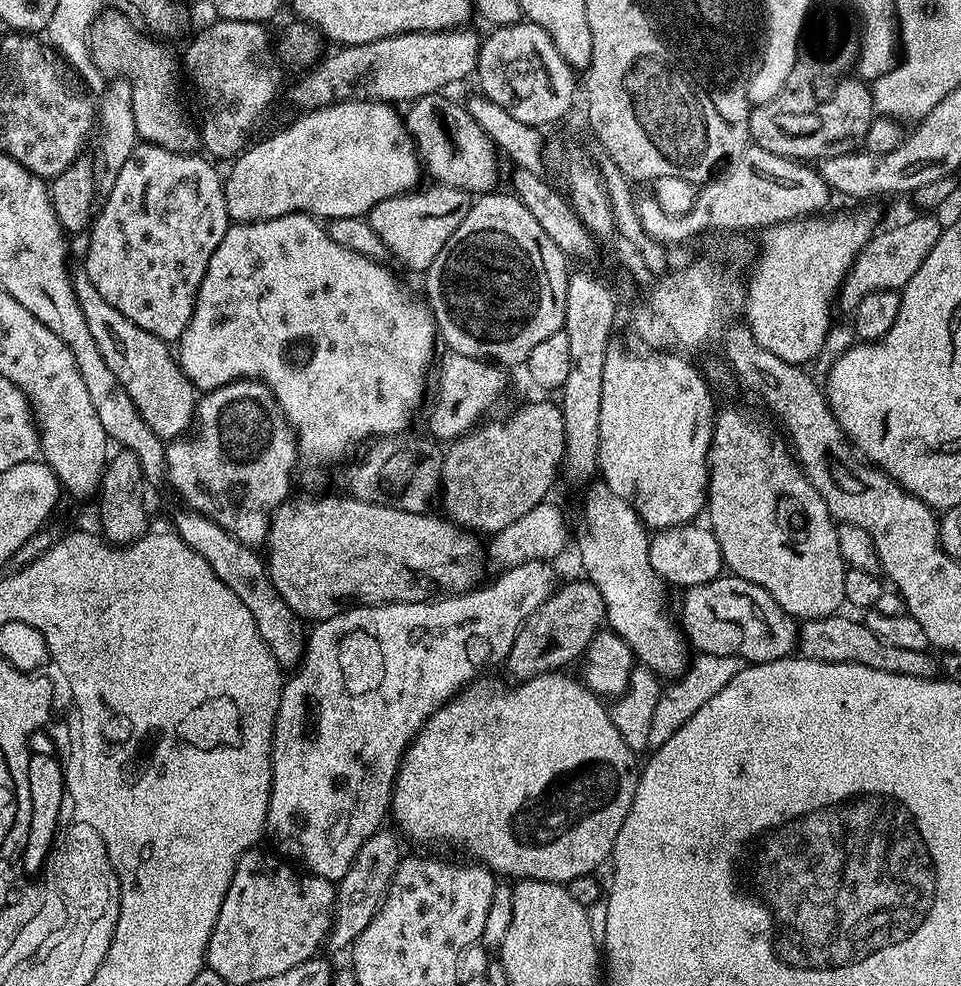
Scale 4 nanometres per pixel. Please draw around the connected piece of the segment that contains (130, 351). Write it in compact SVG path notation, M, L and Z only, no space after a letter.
M73 271L72 285L74 294L78 298L78 306L82 306L82 314L86 317L86 326L90 326L90 334L94 334L94 342L98 342L98 350L102 350L102 358L106 358L106 366L110 366L110 370L114 370L114 378L118 378L118 382L122 382L126 394L130 394L136 411L140 413L146 426L150 426L150 430L154 430L154 434L158 434L165 442L183 437L193 427L196 419L198 389L185 378L173 349L171 352L168 349L171 347L165 341L150 334L150 330L142 330L142 326L134 326L134 322L130 322L130 318L126 318L126 314L114 310L114 306L110 306L110 302L106 302L102 298L102 294L98 294L98 289L94 286L94 282L90 282L87 272Z

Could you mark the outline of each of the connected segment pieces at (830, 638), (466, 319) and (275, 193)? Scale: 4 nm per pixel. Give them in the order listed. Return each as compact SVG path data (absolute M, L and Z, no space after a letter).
M845 614L823 616L817 620L805 620L798 628L798 652L805 660L817 660L827 664L861 664L870 670L886 670L886 674L906 674L910 678L932 678L937 675L938 664L933 653L928 650L901 650L898 646L890 646L890 642L882 642L874 630L870 630L859 619L851 620Z
M493 190L473 199L470 214L466 214L466 218L462 218L462 226L458 226L458 230L454 230L454 234L450 234L450 242L446 242L446 246L442 246L442 250L438 250L438 258L434 258L434 262L430 262L430 266L423 273L422 279L424 279L424 292L428 295L426 307L431 312L433 320L436 321L439 339L443 343L445 340L451 351L466 354L470 358L486 360L490 364L501 366L509 366L508 364L523 365L528 359L530 350L534 350L534 346L538 346L538 342L543 342L544 339L550 338L550 334L563 329L570 267L568 268L569 261L564 252L558 250L558 246L554 246L554 242L550 242L550 234L546 234L546 230L542 230L542 226L534 219L534 214L530 214L530 210L526 210L526 206L522 206L522 202L515 194L500 191Z
M382 100L327 104L325 108L305 111L289 128L245 147L231 161L232 169L228 176L226 172L224 180L229 217L236 222L251 222L278 218L291 212L311 214L316 218L364 216L378 202L413 191L421 183L422 165L405 117L392 108L395 107L391 103Z

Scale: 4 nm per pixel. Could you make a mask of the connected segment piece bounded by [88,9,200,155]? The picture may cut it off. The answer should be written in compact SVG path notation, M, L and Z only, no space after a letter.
M114 10L101 11L100 16L92 24L88 45L91 47L92 60L100 73L106 78L124 79L131 84L132 106L134 122L138 138L143 143L162 146L163 149L172 153L195 153L200 146L199 129L188 118L186 108L180 98L180 80L182 84L182 68L179 59L172 54L171 50L160 44L161 41L150 40L138 26L132 24L131 20L120 12Z

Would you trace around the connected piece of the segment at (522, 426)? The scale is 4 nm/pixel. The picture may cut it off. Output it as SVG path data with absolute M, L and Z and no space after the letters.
M540 400L537 404L524 404L505 420L487 423L481 423L472 431L451 441L444 452L441 468L443 515L456 527L473 534L495 534L505 530L506 526L517 521L532 507L545 503L549 499L548 491L551 490L556 476L558 480L561 475L564 463L564 423L559 403L552 401L551 404L548 400Z

